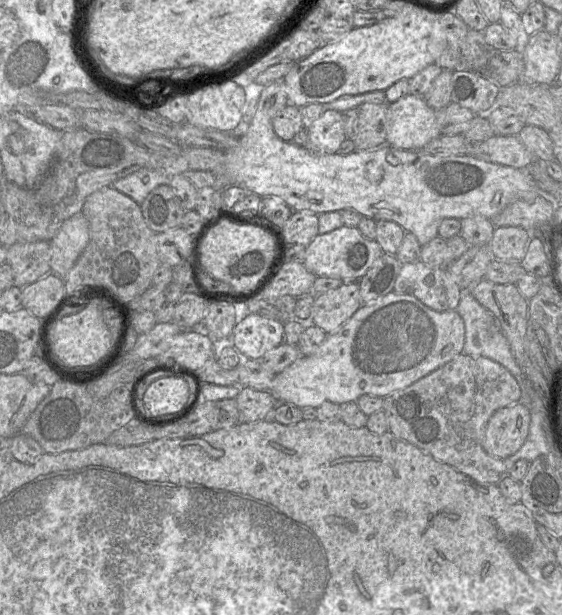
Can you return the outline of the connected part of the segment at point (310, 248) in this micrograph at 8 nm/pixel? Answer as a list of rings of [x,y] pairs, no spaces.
[[[341,226],[331,232],[318,234],[308,244],[305,259],[306,268],[316,276],[337,278],[342,282],[358,281],[383,253],[376,240],[363,236],[357,227]]]

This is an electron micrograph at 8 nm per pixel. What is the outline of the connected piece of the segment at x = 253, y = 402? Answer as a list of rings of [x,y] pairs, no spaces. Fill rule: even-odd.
[[[241,387],[235,398],[240,412],[240,422],[255,422],[266,418],[279,402],[269,390]]]

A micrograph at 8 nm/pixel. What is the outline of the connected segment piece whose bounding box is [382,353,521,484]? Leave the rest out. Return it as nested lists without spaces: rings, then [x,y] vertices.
[[[461,353],[406,388],[384,397],[382,411],[385,413],[389,432],[397,438],[415,445],[476,482],[497,484],[508,475],[503,459],[490,456],[484,450],[485,429],[495,411],[518,402],[521,402],[520,385],[505,367],[489,358]]]

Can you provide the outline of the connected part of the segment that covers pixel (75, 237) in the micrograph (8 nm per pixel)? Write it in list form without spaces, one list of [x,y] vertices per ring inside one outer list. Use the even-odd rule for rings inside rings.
[[[82,213],[70,217],[49,242],[51,272],[64,279],[89,242],[87,219]]]

